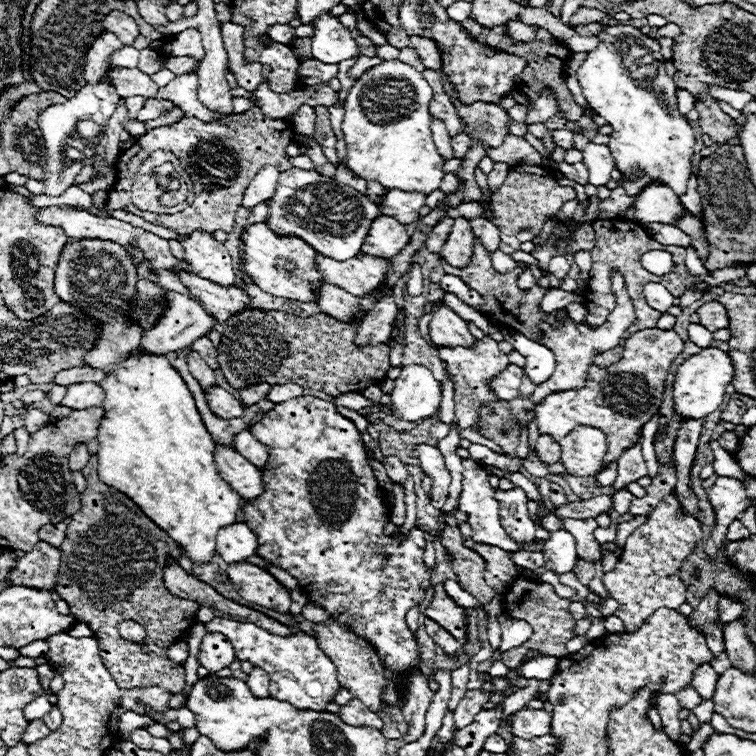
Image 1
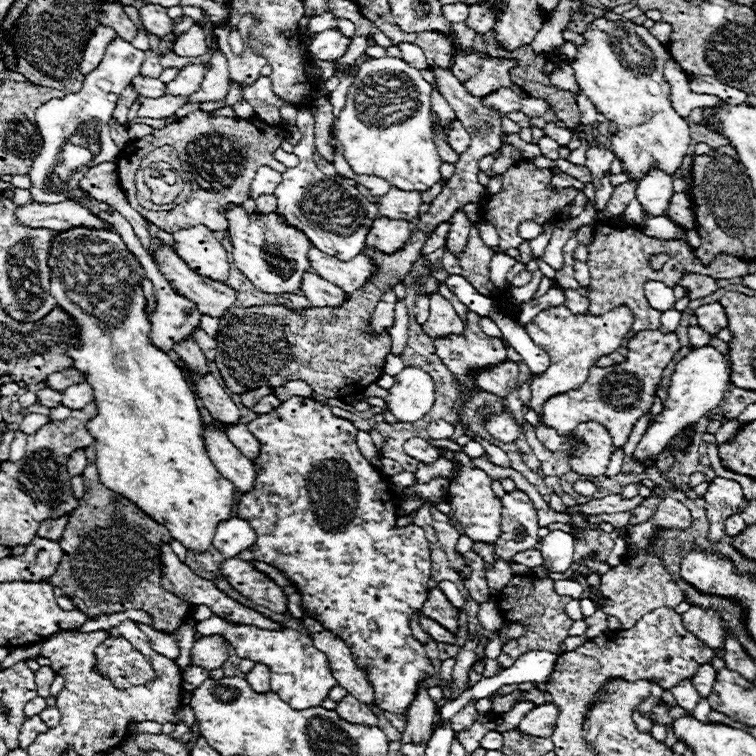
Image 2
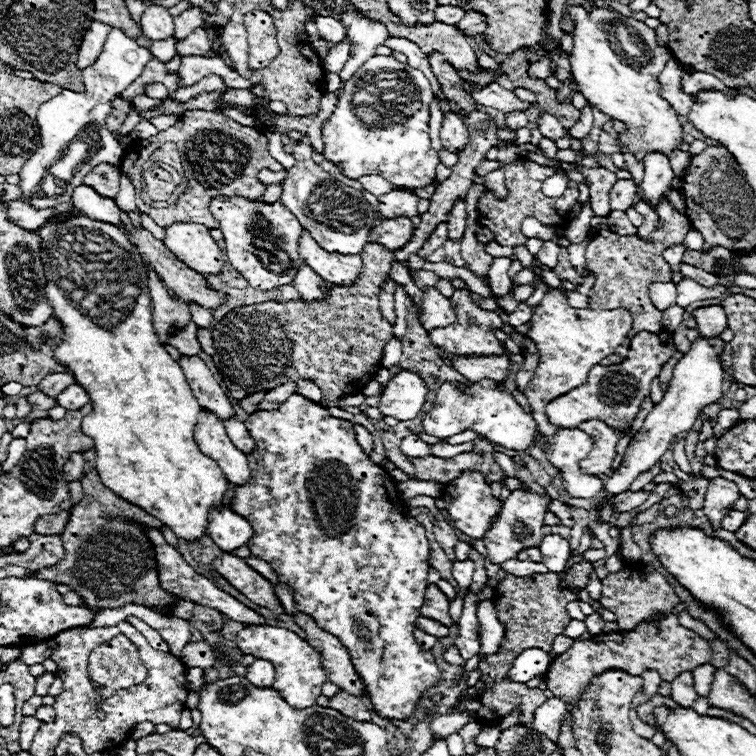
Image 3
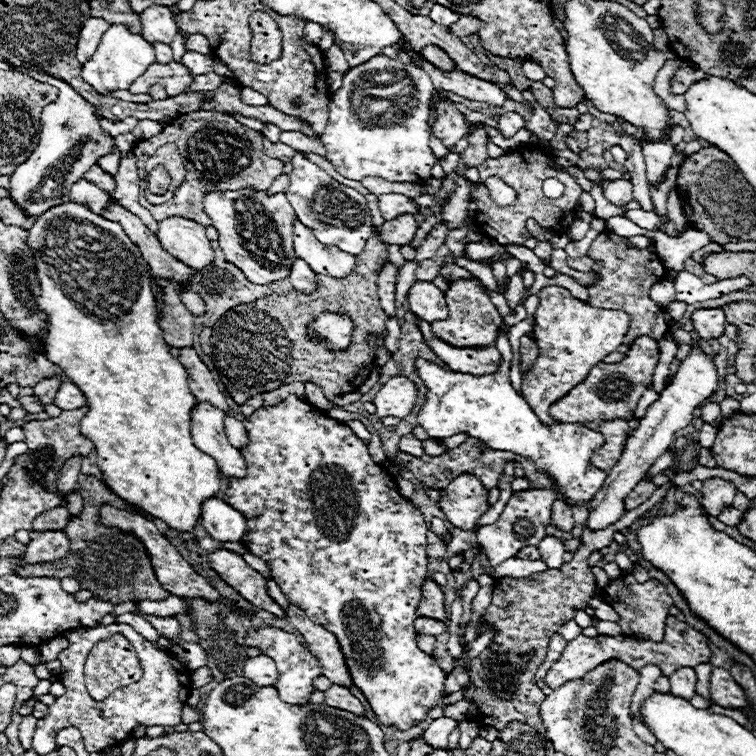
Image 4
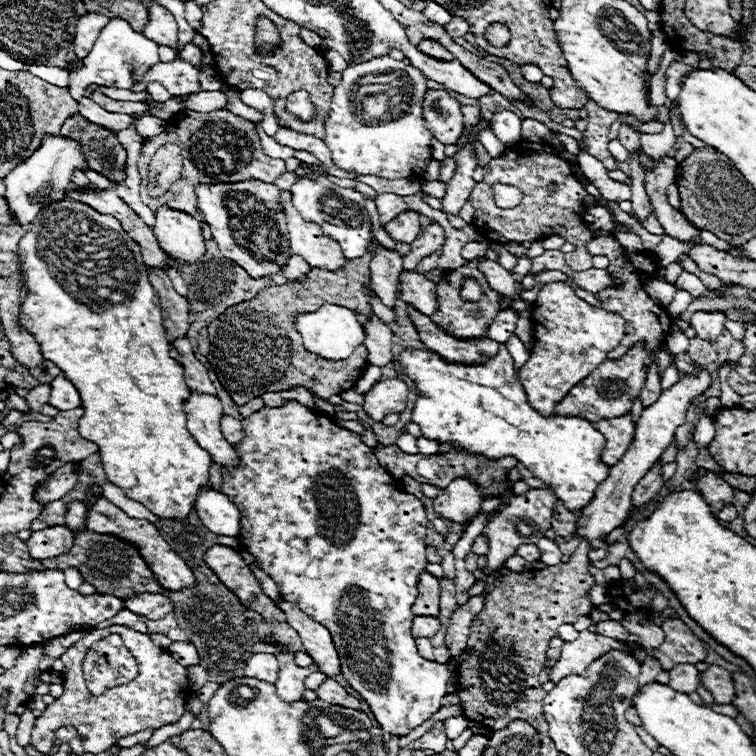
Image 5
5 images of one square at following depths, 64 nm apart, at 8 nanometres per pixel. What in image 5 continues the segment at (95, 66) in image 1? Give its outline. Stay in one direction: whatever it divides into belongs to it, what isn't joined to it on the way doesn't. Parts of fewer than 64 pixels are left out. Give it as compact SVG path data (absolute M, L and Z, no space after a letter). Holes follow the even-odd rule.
M88 12L78 18L76 22L76 34L74 34L74 52L78 58L86 58L90 54L90 48L94 46L102 26L106 26L108 18L96 12Z

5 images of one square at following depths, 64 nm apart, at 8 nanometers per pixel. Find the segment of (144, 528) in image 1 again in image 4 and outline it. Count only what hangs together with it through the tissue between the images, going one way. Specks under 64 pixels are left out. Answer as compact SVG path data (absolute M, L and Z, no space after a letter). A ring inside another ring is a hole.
M88 476L82 482L80 490L84 502L84 510L78 518L70 520L66 526L66 534L70 538L70 552L68 556L54 560L54 562L44 562L44 564L20 564L16 568L18 576L42 576L42 574L56 574L58 578L64 576L74 576L82 588L88 588L94 598L114 598L114 602L128 602L128 600L160 600L170 596L160 582L156 580L156 574L150 566L150 558L146 554L146 548L138 538L132 534L122 534L120 530L106 528L98 524L98 506L102 502L110 502L112 506L118 506L120 510L128 510L128 504L120 500L118 496L110 494L106 484L96 480L94 476ZM122 634L98 642L84 664L86 688L94 700L110 696L116 688L142 678L142 666Z

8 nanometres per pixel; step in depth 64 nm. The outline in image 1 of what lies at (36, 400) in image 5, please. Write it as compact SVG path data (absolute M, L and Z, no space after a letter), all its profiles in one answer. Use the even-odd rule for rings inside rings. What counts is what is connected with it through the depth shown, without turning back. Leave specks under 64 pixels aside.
M68 368L54 376L54 384L58 386L70 386L78 382L98 382L104 378L104 372L94 368Z

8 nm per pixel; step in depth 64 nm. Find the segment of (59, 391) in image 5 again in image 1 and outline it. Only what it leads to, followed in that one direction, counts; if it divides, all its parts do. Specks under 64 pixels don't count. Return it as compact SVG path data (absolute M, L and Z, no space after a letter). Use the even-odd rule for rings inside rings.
M82 382L68 386L62 406L68 406L72 410L84 410L90 406L102 406L102 400L104 400L102 388L98 388L94 382Z

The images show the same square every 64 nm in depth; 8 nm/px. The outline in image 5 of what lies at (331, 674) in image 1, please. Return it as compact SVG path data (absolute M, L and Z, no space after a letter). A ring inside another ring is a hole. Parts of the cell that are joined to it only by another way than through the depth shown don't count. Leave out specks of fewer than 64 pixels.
M284 648L284 652L278 654L276 658L280 662L280 676L278 676L278 682L274 684L276 686L276 694L282 696L286 702L302 700L302 692L306 690L302 680L304 680L306 674L318 670L318 666L316 664L312 664L308 668L296 666L294 650L290 650L290 648Z

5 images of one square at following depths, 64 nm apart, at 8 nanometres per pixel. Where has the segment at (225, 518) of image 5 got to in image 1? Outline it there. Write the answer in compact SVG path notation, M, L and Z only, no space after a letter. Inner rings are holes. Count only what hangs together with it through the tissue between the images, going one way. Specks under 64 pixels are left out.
M244 522L224 526L216 536L216 552L226 564L244 562L248 556L256 554L256 536Z

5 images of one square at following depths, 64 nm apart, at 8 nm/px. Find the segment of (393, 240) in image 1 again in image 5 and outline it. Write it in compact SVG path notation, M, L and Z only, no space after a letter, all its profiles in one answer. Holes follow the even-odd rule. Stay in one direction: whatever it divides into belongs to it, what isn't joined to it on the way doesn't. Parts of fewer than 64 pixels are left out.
M406 210L402 214L398 214L398 218L390 220L386 224L386 232L392 240L396 242L414 242L420 234L422 226L420 226L420 214L414 210Z

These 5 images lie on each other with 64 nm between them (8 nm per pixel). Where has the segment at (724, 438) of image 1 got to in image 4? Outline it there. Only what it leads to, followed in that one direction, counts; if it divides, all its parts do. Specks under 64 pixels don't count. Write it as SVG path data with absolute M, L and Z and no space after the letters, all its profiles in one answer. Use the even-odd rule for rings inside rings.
M726 394L726 398L720 402L720 416L716 418L714 426L718 426L726 416L732 416L732 414L736 414L736 412L740 412L740 402L738 402L736 398L732 398L732 396Z

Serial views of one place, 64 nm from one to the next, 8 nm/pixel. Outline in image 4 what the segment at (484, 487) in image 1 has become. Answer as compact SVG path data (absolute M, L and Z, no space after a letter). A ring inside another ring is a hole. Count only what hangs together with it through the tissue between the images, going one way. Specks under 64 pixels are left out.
M472 474L454 478L444 490L440 490L438 508L446 514L446 520L462 530L472 532L476 520L488 510L488 490Z

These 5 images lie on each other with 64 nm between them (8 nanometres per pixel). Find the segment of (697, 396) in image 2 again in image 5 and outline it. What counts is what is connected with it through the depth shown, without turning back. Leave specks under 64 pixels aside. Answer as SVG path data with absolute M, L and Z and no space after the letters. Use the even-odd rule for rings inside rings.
M696 364L694 376L680 378L672 388L664 390L664 394L660 394L660 398L654 404L644 408L640 420L636 422L636 434L630 444L630 450L626 450L622 460L610 468L608 478L598 486L596 496L590 500L590 504L582 510L582 516L578 518L576 536L586 538L590 542L588 560L596 562L608 554L608 544L604 538L612 530L624 526L628 514L634 510L634 506L632 506L634 486L640 482L640 478L646 474L646 470L650 470L650 466L662 456L662 452L670 446L676 428L680 424L684 424L684 414L686 414L686 408L692 402L692 398L702 394L708 386L710 386L710 374L706 370L702 370L702 366Z

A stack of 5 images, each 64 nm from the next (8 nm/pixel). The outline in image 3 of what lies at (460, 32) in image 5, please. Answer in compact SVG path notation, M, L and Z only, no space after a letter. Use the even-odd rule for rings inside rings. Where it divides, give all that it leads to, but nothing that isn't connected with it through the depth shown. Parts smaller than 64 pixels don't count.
M468 12L466 18L462 18L462 22L456 24L460 32L464 32L466 36L476 36L482 34L486 30L486 18L480 12Z

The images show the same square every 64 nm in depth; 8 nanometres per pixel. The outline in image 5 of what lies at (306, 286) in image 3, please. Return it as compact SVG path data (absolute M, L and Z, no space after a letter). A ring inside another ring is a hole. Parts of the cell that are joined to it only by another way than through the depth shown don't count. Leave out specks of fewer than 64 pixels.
M296 254L288 256L286 262L284 262L284 266L282 266L282 274L284 274L288 280L298 280L298 278L302 278L302 274L306 274L306 270L310 270L308 262L306 262L304 258L296 256Z

